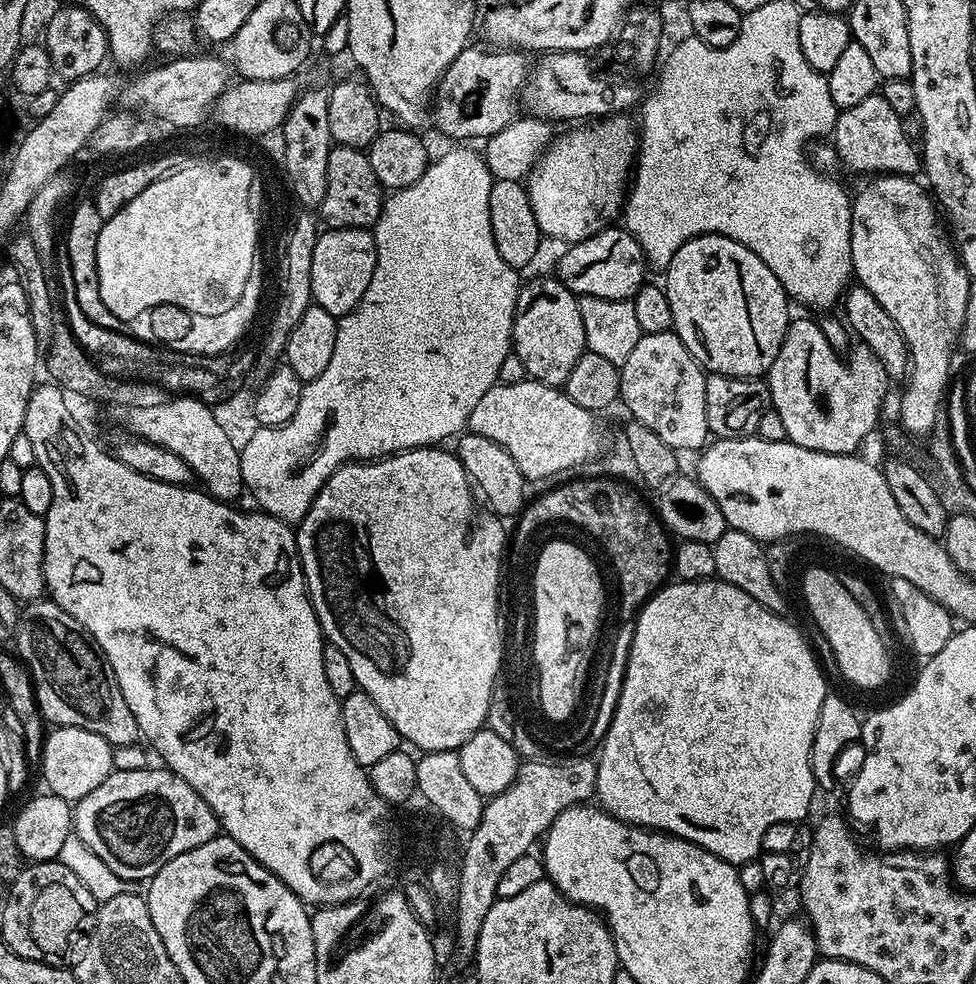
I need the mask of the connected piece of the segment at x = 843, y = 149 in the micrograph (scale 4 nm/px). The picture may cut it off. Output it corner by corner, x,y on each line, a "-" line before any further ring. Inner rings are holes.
879,94
865,98
858,102
858,106
843,109
836,117
836,127
833,128
831,139
834,141
836,159
841,165
845,164
852,172
868,172
864,174
891,174
893,176
915,177
922,168
922,156
912,145
908,132
904,129
905,121
886,102
886,98

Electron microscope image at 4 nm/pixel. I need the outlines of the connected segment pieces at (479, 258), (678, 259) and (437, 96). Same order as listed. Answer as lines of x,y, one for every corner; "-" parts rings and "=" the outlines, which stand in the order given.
454,146
444,153
437,161
431,161
418,182
397,188
384,201
384,209
380,211
378,222
374,226
376,238
376,265
374,278
370,278
370,286
366,286
366,294
362,294
360,305
345,316
339,317
334,338
334,355
330,357
326,370
318,374
318,378
307,381
302,390
302,402
298,402
298,410
294,410
294,418
277,428
255,429
256,433
240,448
240,469
242,484
252,491
256,499
255,507
269,516
278,518
283,524
299,525
302,517
310,510
314,498
322,490
322,486
344,464
379,460
385,456
395,456
398,452
408,452
412,448
427,448
445,443
447,436
456,438
467,429
470,410
478,406
482,394
490,390
498,382
498,369
502,361
513,351
512,327
516,317
516,303
522,287
519,275
498,276
500,255
493,240
490,229
489,196
494,179
491,169
474,152
466,146
=
695,236
675,248
671,254
672,261
668,264
668,273
662,279
662,287
666,298
670,298
673,329
686,350
709,373
763,377
771,370
778,358
778,350
790,331
790,297
782,282
778,282
770,266
766,266
758,254
725,236
=
475,46
464,48
462,54
458,54
458,58
450,62
450,66
444,71
443,80
434,89
434,99
430,104
431,123
436,123
437,130
454,140
452,142
487,141
489,136
498,134
498,130
502,130
507,124
517,119
518,105
521,103
524,91
524,81
527,80
530,71
529,57
515,50
484,48
475,48

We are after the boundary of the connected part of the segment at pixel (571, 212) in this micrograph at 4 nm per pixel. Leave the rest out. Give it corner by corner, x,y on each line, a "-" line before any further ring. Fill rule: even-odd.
613,114
569,127
572,128
569,132
561,136
559,133
544,149
526,177
526,187
530,206
534,206
534,218
538,218
538,226
545,237
565,240
563,243
571,246
598,234
604,228
613,227
621,219
638,155
638,128
628,118
624,114

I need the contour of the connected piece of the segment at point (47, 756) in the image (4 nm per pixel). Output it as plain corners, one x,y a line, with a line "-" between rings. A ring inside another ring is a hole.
53,727
44,741
42,757
47,791
69,802
86,798
86,794
90,794
94,786
102,786
102,782
114,771
112,750
113,745
108,744
102,734
90,734
90,730
81,728

